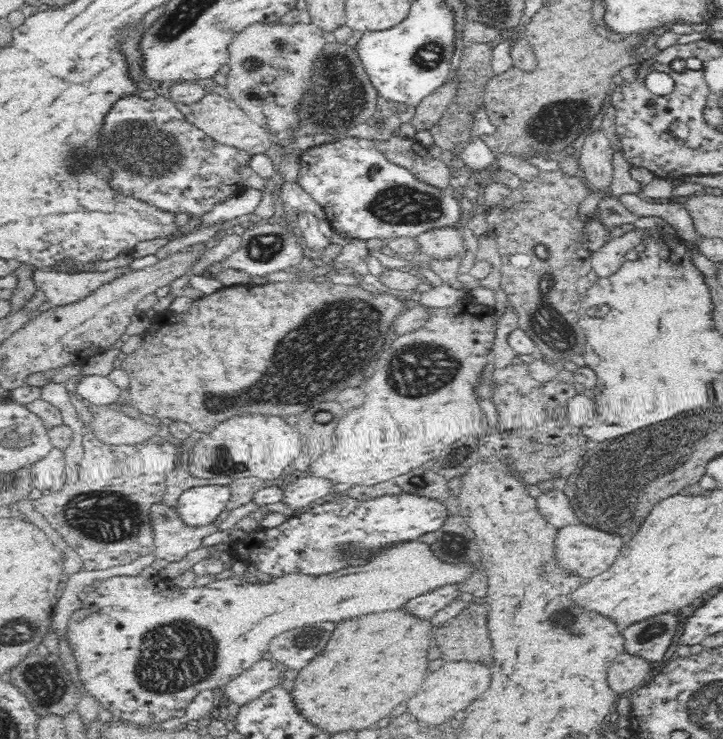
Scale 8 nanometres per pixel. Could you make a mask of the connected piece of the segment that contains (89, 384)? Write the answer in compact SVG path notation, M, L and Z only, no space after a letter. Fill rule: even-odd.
M100 374L82 375L76 384L76 394L92 404L109 406L123 396L118 386L115 386L107 376Z

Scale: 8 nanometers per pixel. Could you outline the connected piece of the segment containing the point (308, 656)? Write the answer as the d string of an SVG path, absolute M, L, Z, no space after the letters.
M278 636L278 640L274 640L274 644L269 644L269 652L272 653L273 661L283 669L290 668L296 671L302 670L316 654L320 653L320 650L322 648L318 648L318 652L316 652L312 648L296 647L284 636Z

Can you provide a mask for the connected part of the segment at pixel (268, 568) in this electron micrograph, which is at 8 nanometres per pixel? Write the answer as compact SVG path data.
M414 493L384 495L361 501L340 495L335 502L321 502L309 512L286 520L272 529L257 529L233 544L234 558L252 563L266 574L288 570L330 572L346 564L362 564L372 548L392 541L412 540L445 526L450 516L445 499Z

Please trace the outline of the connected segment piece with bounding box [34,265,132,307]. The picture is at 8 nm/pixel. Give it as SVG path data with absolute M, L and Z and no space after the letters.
M130 265L96 272L96 274L46 272L37 269L34 272L34 279L37 288L44 290L50 304L58 307L82 302L103 284L108 284L130 271L132 271Z

